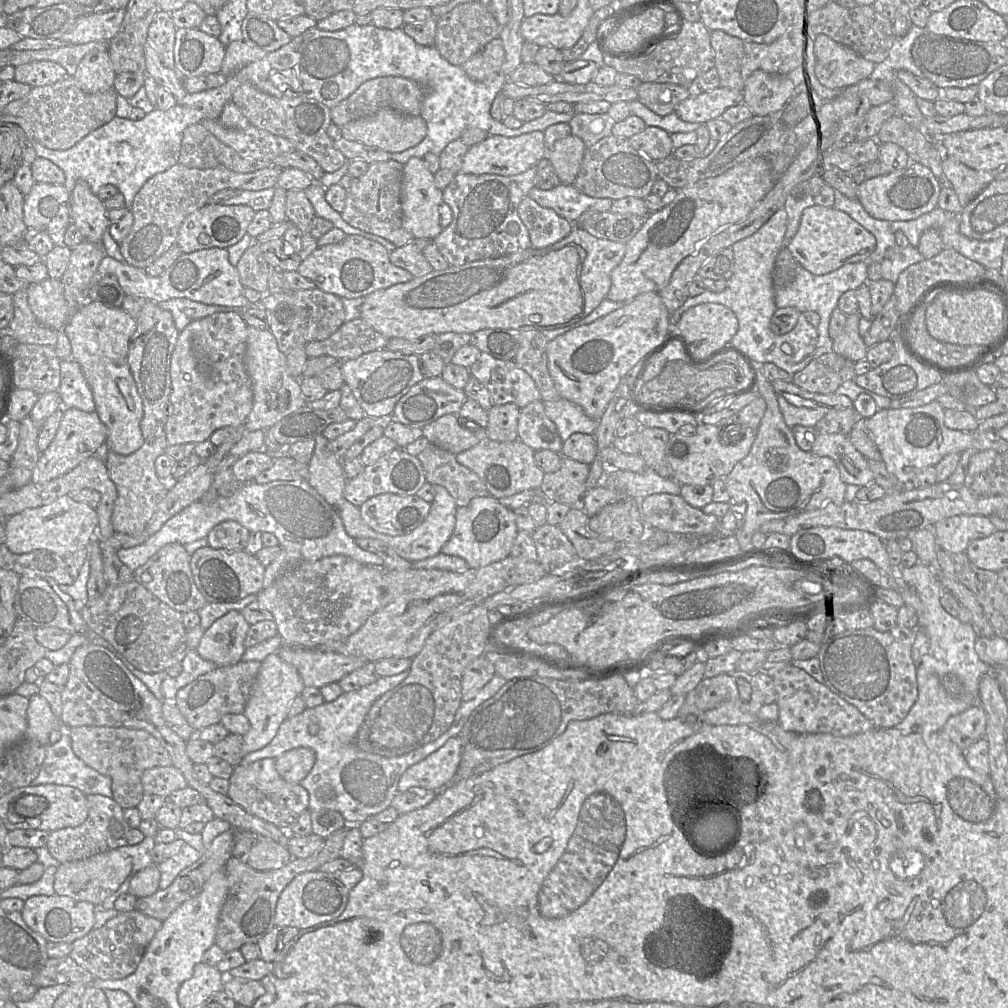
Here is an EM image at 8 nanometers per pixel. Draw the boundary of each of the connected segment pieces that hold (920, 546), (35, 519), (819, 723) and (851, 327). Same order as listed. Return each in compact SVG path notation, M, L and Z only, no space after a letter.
M934 526L909 534L907 538L912 542L911 550L917 555L919 562L908 568L903 568L898 565L898 568L894 568L894 571L896 574L899 574L905 585L913 590L921 600L922 608L921 613L918 614L918 627L925 631L930 643L928 653L916 667L917 699L904 720L896 725L895 728L903 735L915 733L929 734L941 731L950 717L970 709L975 704L980 704L979 683L982 676L991 672L991 668L981 661L975 652L974 645L977 636L971 624L963 623L958 618L951 616L940 604L940 596L944 588L941 586L936 575L936 573L939 573L940 567L936 557L938 546L934 535Z
M64 495L50 504L25 509L4 521L5 537L3 543L14 554L26 554L37 549L46 549L62 558L86 547L96 538L98 515L96 508L75 501Z
M791 663L772 678L777 692L778 724L785 731L798 734L825 733L846 737L875 728L872 722L855 706L834 694L827 686L817 682L804 670Z
M859 313L847 315L842 332L833 339L833 351L852 362L866 360L868 347L859 334Z

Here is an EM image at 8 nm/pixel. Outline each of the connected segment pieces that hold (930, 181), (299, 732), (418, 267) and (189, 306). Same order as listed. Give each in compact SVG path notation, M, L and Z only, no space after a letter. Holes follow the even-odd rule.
M911 162L906 168L877 176L858 184L858 201L864 209L879 220L907 221L920 217L937 207L941 186L932 171L924 165Z
M405 670L392 676L380 676L372 684L358 690L343 692L332 702L307 708L295 717L287 718L268 745L245 755L239 765L249 765L265 758L277 758L295 748L310 748L316 754L316 761L308 775L300 782L309 793L308 810L335 810L343 815L347 823L362 823L372 818L391 806L398 793L399 780L405 771L438 750L448 739L457 736L472 711L495 695L506 683L504 678L495 674L473 699L462 701L451 727L445 733L411 753L398 757L384 757L361 750L357 745L357 733L371 706L383 694L401 683L409 672ZM310 723L320 725L320 731L315 736L308 731Z
M413 238L407 244L389 252L390 262L410 272L413 277L421 277L434 269L423 255L423 249L432 240Z
M172 298L159 302L158 305L171 312L178 331L182 331L192 321L205 318L214 313L232 311L239 311L241 313L242 309L221 305L208 305L188 298Z

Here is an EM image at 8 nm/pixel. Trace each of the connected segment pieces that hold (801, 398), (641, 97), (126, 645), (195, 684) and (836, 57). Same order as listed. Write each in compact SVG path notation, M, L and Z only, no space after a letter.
M774 380L771 384L777 397L781 395L790 404L797 407L826 411L853 408L853 402L845 395L808 392L795 385L791 380Z
M643 82L636 91L637 100L660 116L675 112L677 105L690 96L688 88L672 83Z
M136 580L109 585L98 598L88 599L81 615L91 630L145 673L167 671L181 663L188 651L182 613L163 603Z
M243 661L230 666L217 666L178 690L176 705L188 724L196 731L220 723L225 714L243 713L261 667L259 661Z
M819 33L820 73L830 88L848 88L870 77L875 63L852 48Z

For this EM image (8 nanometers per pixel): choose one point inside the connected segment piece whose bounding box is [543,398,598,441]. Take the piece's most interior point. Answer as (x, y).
(569, 418)

